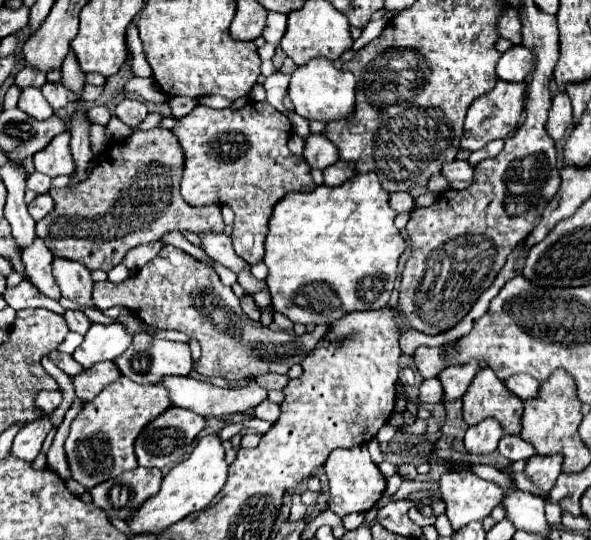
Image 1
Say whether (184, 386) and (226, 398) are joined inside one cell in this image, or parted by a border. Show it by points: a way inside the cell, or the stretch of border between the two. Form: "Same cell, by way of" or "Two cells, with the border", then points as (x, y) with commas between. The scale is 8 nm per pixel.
Same cell, by way of (205, 396)

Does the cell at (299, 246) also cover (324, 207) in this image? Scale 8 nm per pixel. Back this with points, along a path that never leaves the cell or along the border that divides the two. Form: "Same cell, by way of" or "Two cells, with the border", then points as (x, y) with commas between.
Same cell, by way of (314, 227)

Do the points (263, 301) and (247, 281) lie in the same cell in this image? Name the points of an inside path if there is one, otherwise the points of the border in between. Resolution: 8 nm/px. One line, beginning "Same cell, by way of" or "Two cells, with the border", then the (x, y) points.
Two cells, with the border (253, 296), (255, 295), (255, 293), (268, 290)

